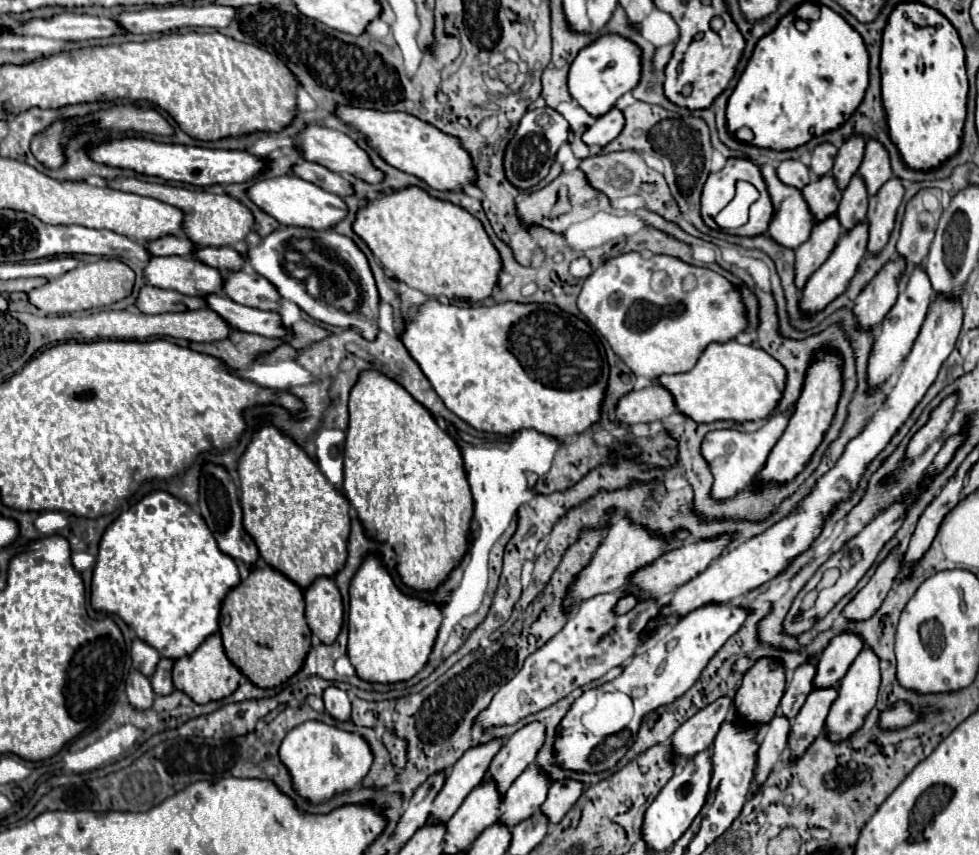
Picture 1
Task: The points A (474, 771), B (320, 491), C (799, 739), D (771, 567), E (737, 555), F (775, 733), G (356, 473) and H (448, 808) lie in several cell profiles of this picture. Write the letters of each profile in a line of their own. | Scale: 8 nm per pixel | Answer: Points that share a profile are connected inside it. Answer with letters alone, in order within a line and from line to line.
A H
B
C
D E
F
G

